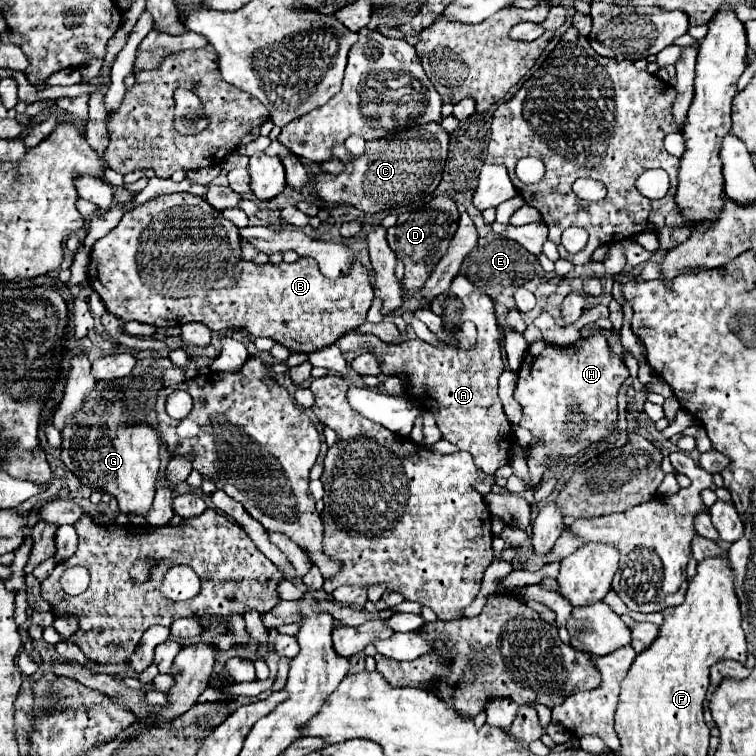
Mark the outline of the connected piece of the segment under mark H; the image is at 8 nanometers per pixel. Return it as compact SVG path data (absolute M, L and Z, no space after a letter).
M596 331L592 337L580 339L578 349L580 351L560 349L560 347L544 343L544 341L534 343L534 345L530 345L528 355L518 371L518 385L514 391L514 399L522 407L520 425L524 429L528 429L536 441L542 443L542 445L536 445L536 449L528 451L528 467L530 467L530 475L534 481L540 481L544 471L550 467L556 467L560 463L560 459L568 459L568 457L580 453L590 443L598 443L612 435L618 435L618 433L614 433L616 423L618 423L616 395L618 395L618 387L630 375L628 367L622 363L622 359L618 359L610 351L602 331Z

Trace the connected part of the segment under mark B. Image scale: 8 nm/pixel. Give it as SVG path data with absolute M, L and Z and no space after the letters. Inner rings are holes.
M166 193L128 211L116 229L94 243L88 265L88 283L100 295L106 309L124 321L138 321L154 327L180 327L198 321L212 331L246 327L252 337L270 337L290 351L300 353L324 349L336 343L344 333L358 329L374 299L366 267L360 261L354 263L348 275L334 281L324 277L316 267L316 261L308 257L290 265L250 263L250 279L236 279L236 261L240 261L240 237L234 223L226 221L222 213L210 207L202 197L192 193ZM188 213L192 213L192 217L184 219Z

